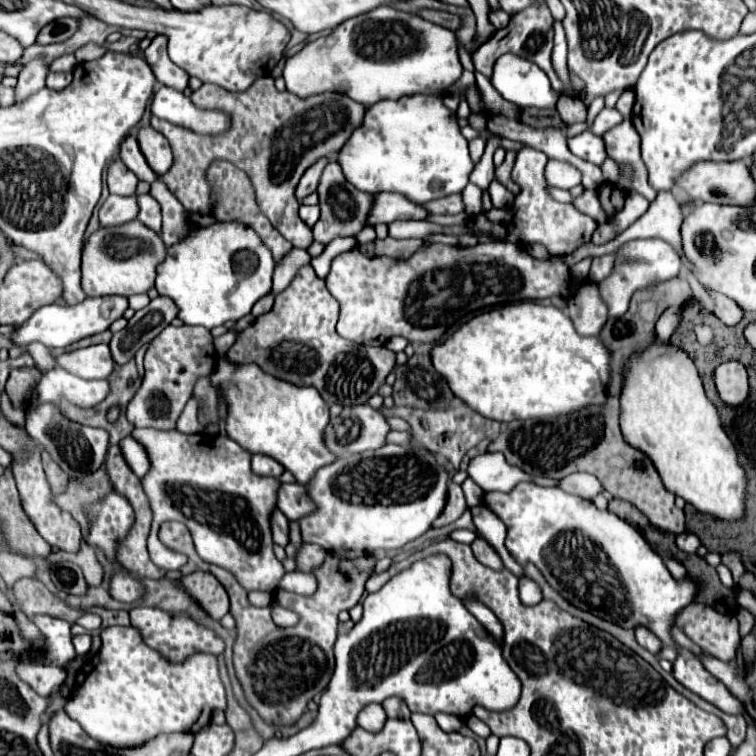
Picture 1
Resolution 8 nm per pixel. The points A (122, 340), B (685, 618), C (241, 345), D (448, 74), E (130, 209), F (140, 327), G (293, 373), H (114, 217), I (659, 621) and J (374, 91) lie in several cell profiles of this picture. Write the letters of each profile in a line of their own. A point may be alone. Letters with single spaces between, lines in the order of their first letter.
A F
B
C G
D J
E H
I

